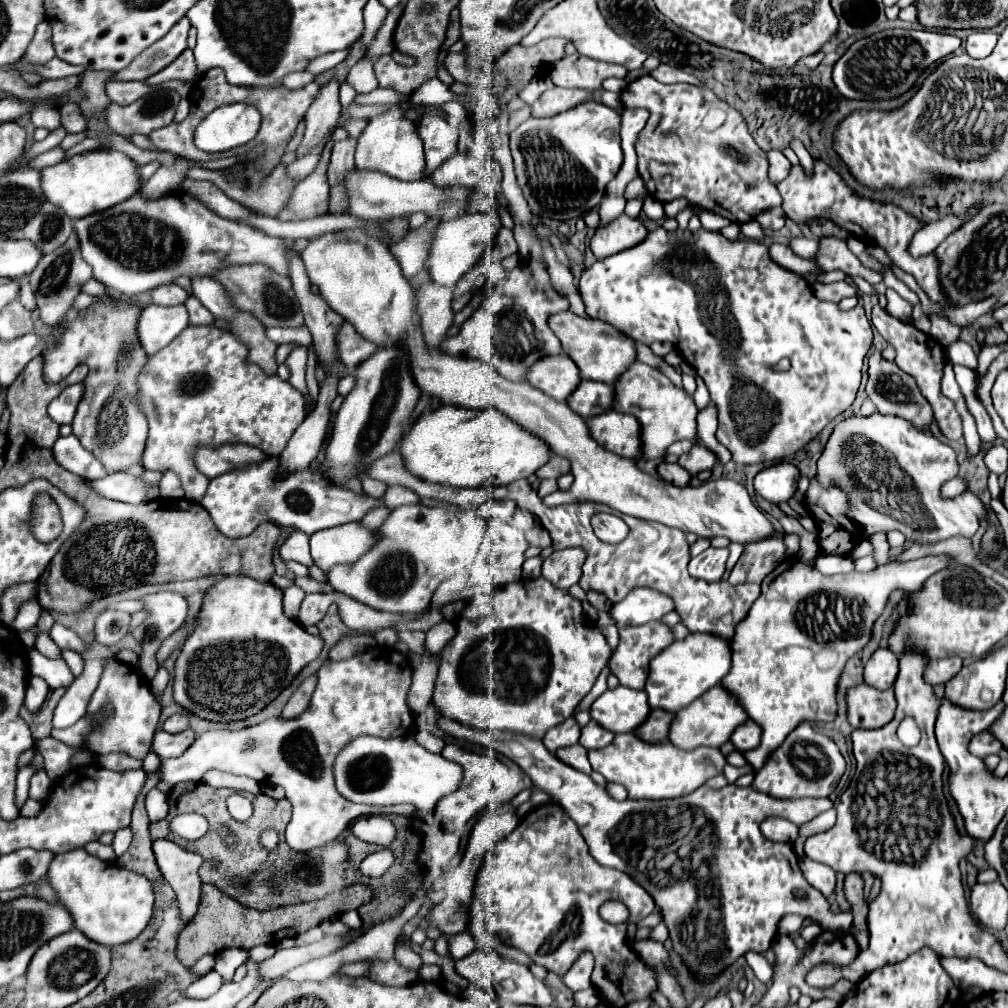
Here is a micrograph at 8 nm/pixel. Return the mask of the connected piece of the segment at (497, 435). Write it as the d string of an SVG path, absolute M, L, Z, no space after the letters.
M448 404L438 410L424 410L404 434L400 454L406 468L418 478L456 488L476 488L486 482L488 486L510 484L536 474L552 456L544 440L532 436L500 410L464 410Z

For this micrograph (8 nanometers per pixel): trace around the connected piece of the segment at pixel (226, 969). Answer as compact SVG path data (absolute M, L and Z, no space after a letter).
M228 948L226 952L220 952L220 954L216 956L216 966L214 966L214 970L222 976L224 982L230 982L232 976L234 976L234 972L236 972L236 968L238 968L240 964L244 964L246 958L248 958L248 952L246 952L246 950Z

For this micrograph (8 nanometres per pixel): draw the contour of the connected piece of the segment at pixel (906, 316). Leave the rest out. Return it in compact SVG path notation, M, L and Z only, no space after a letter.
M888 288L888 292L886 292L886 298L888 298L888 304L886 304L888 314L894 316L894 318L898 318L898 320L902 320L902 322L910 322L910 318L912 318L912 306L910 306L908 302L904 302L904 300L902 300L894 290L890 290L890 288Z

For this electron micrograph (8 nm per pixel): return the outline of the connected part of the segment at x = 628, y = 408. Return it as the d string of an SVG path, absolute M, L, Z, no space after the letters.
M634 362L616 382L616 404L614 410L632 414L642 424L642 442L644 442L644 456L662 458L666 448L678 440L696 442L696 414L698 408L690 394L682 388L674 386L662 372L650 368L642 362Z

